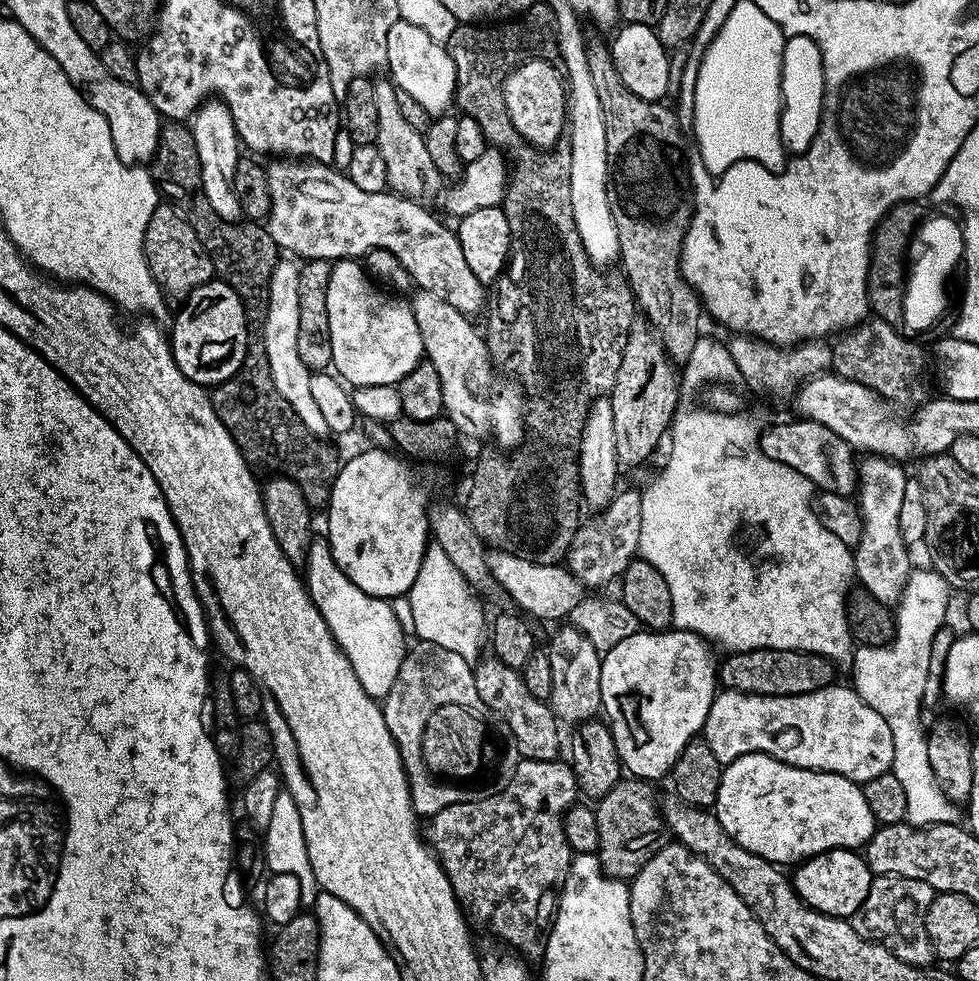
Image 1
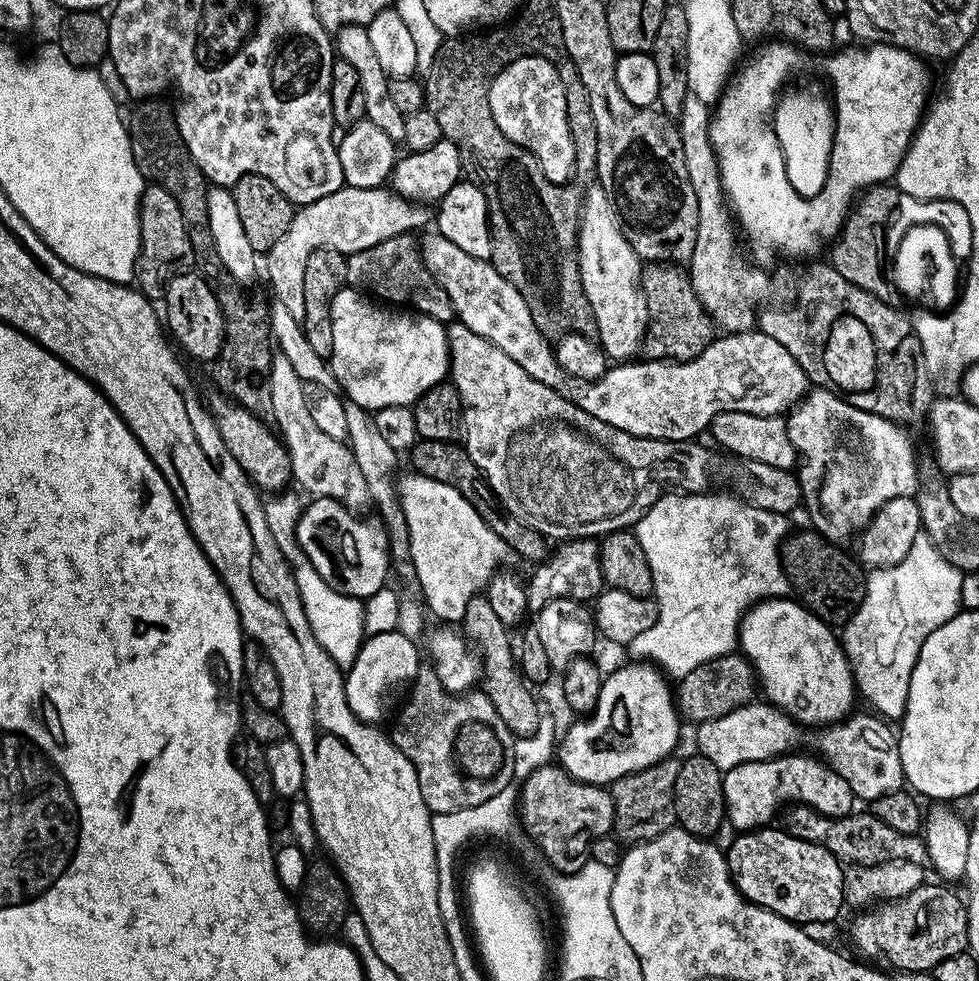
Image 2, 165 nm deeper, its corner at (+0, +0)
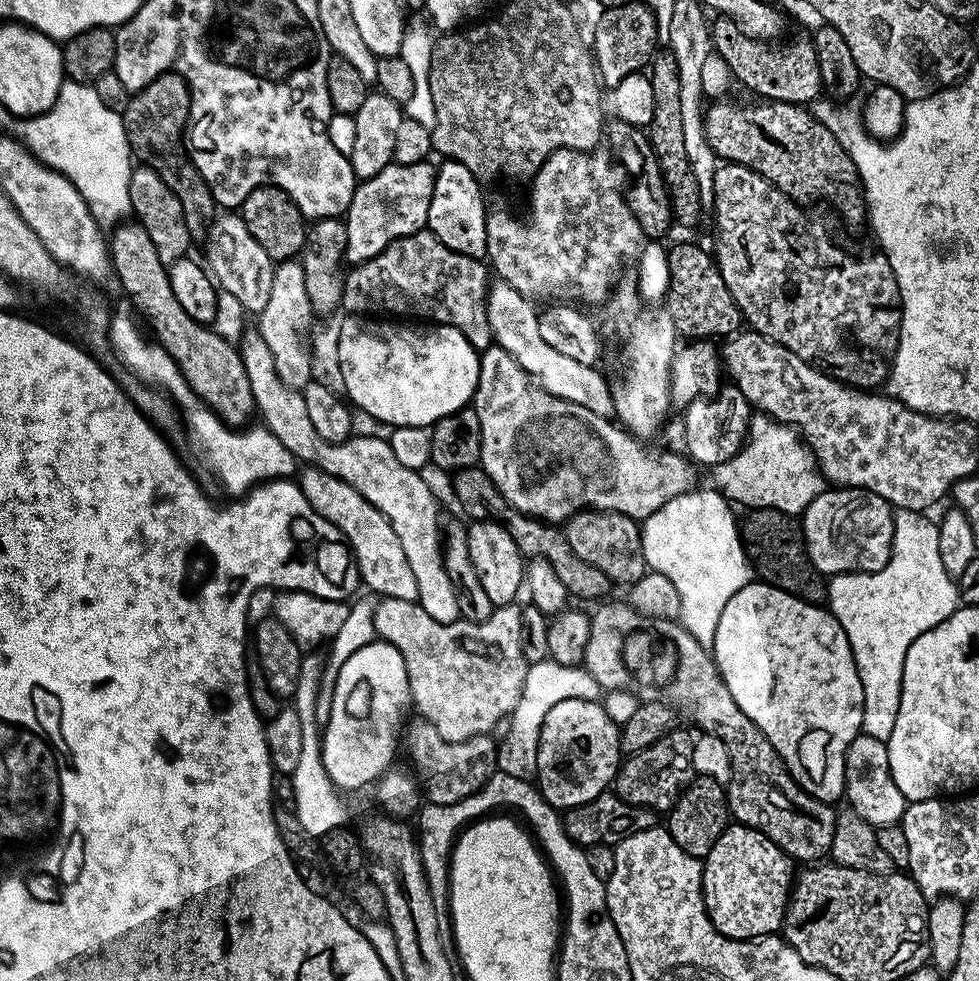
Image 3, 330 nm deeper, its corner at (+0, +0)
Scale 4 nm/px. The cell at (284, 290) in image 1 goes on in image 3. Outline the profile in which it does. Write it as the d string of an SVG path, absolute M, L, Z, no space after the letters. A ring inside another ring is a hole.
M308 466L303 470L304 473L299 473L298 483L306 502L310 502L310 506L314 506L322 518L338 526L352 550L352 558L360 571L363 587L368 587L369 593L380 598L389 596L418 601L418 582L414 582L410 562L406 562L406 554L402 551L402 542L398 542L398 534L394 534L385 516L342 478L326 474L321 468Z

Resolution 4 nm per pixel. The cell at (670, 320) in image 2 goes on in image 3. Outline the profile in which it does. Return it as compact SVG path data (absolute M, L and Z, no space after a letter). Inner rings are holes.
M676 244L668 248L668 261L670 286L666 297L666 315L677 333L681 337L692 336L688 338L731 337L741 327L742 317L734 302L734 294L730 294L730 290L726 290L726 282L722 282L713 253L696 244Z

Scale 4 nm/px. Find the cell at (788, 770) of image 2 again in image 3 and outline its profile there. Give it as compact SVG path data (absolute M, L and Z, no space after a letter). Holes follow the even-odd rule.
M753 582L742 586L742 590L738 590L738 594L734 594L734 598L730 598L730 602L726 602L726 610L722 610L722 618L714 621L714 627L716 629L712 632L712 644L710 643L712 658L716 661L716 669L720 671L725 686L730 690L730 698L734 698L734 702L738 702L738 710L742 710L742 714L746 714L746 718L750 718L750 722L754 722L758 726L758 730L762 730L762 734L766 734L770 746L774 746L774 750L788 767L789 774L798 782L798 786L802 790L806 790L806 794L818 798L823 804L835 805L836 799L839 796L841 799L846 792L844 759L848 753L850 742L854 742L854 738L861 735L862 710L864 709L862 678L858 678L858 666L854 662L854 654L850 650L850 642L846 638L844 627L839 624L827 607L811 604L809 600L792 596L788 592L783 592L781 588L763 582Z

